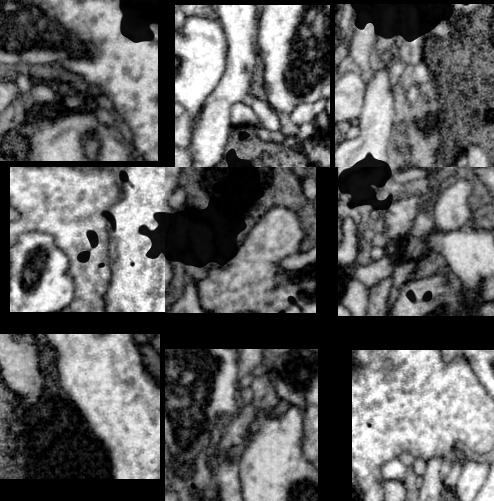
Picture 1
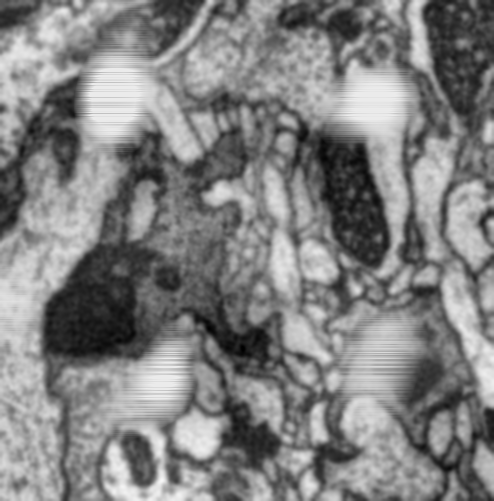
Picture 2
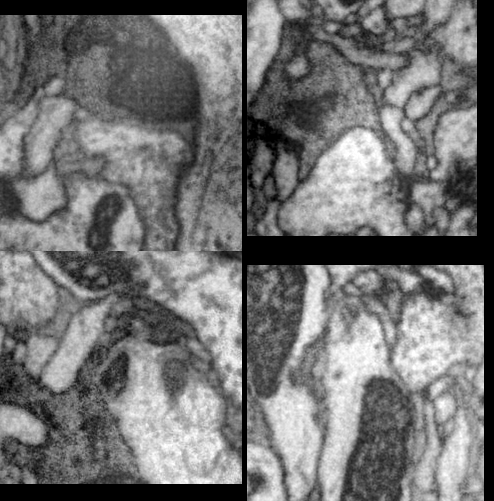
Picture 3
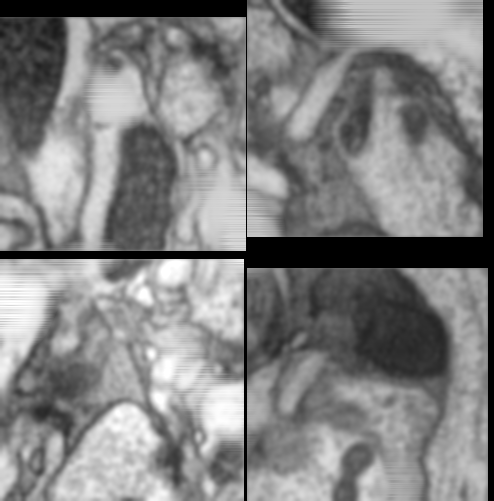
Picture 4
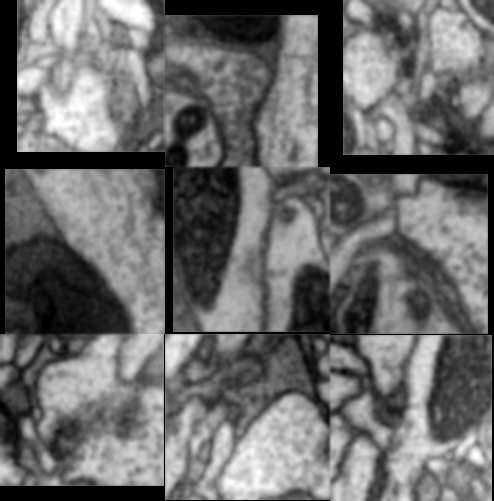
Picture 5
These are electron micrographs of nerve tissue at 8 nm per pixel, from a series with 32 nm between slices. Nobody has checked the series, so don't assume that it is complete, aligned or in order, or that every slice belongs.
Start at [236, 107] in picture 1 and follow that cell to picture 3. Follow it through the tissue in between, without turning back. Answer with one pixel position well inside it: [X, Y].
[294, 13]

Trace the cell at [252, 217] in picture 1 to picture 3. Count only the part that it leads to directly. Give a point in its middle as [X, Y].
[313, 112]

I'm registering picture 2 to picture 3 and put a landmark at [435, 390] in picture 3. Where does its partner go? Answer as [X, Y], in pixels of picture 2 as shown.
[295, 126]

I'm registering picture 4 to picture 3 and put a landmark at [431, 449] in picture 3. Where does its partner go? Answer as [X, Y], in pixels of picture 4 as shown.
[192, 201]

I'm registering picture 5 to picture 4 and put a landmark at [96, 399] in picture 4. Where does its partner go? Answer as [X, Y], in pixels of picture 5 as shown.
[265, 389]

